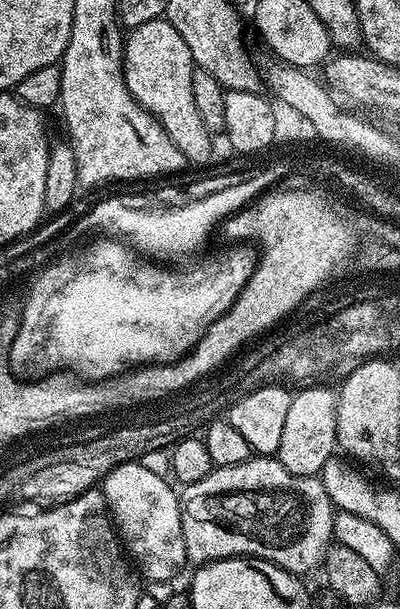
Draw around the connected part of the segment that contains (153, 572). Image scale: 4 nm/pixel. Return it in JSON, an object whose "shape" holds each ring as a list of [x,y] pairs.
{"shape":[[[139,462],[117,465],[101,481],[101,491],[107,500],[107,510],[111,514],[116,533],[130,559],[137,565],[144,581],[176,579],[175,575],[188,563],[185,550],[185,534],[181,530],[181,510],[179,509],[180,493],[174,492],[162,476],[145,470]]]}

